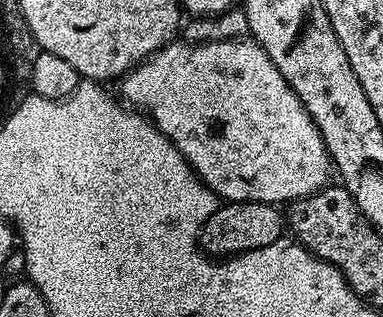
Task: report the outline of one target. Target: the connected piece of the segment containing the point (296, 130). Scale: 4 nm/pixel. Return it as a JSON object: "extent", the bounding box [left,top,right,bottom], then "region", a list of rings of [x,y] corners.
{"extent":[119,39,334,203],"region":[[[176,39],[144,58],[139,65],[133,65],[119,85],[119,96],[129,106],[143,111],[188,160],[188,166],[200,182],[225,202],[291,203],[319,193],[329,184],[328,172],[331,174],[334,166],[314,119],[290,83],[286,83],[282,71],[274,67],[270,55],[256,41],[225,39],[185,43]]]}

